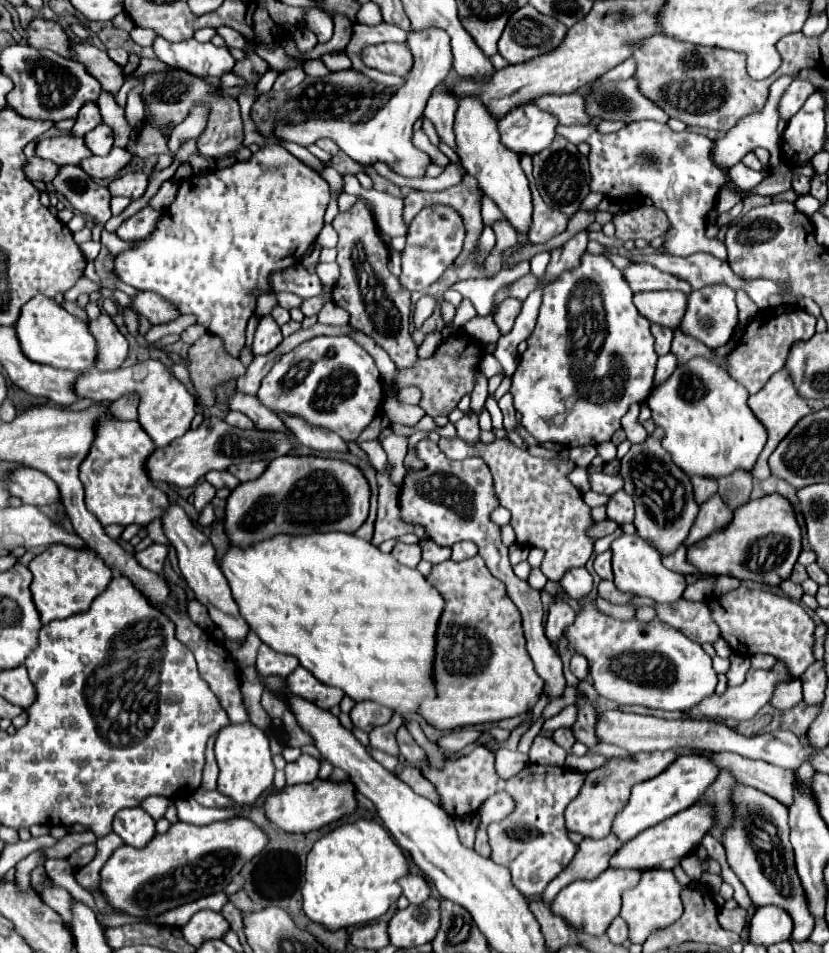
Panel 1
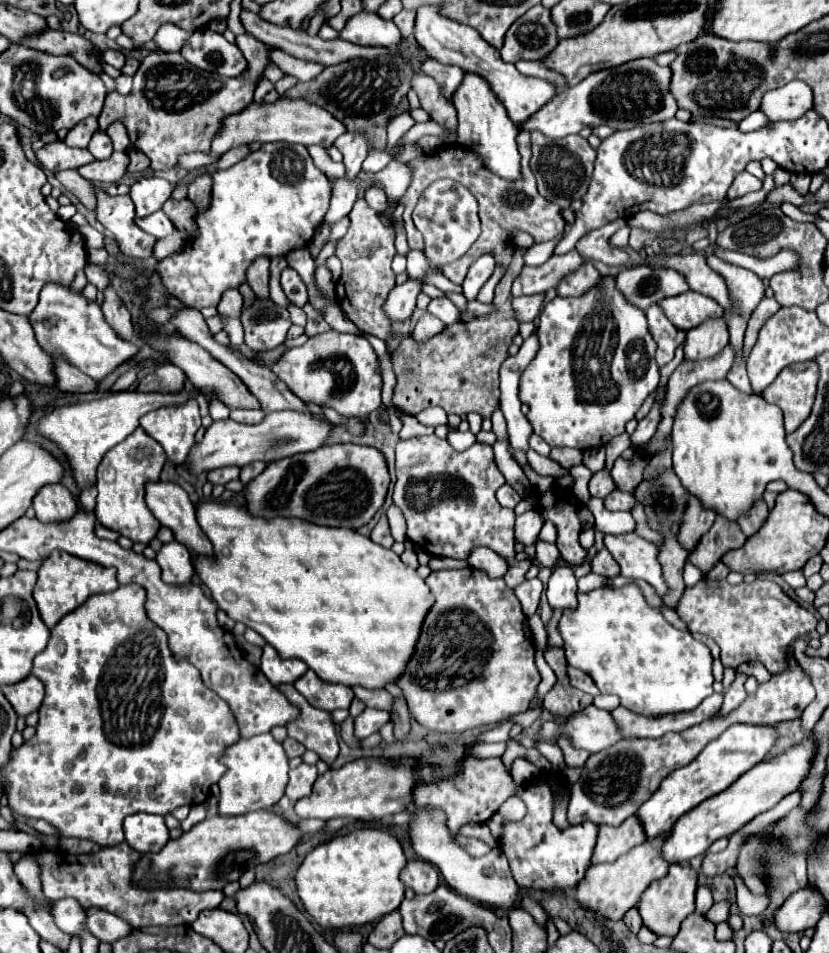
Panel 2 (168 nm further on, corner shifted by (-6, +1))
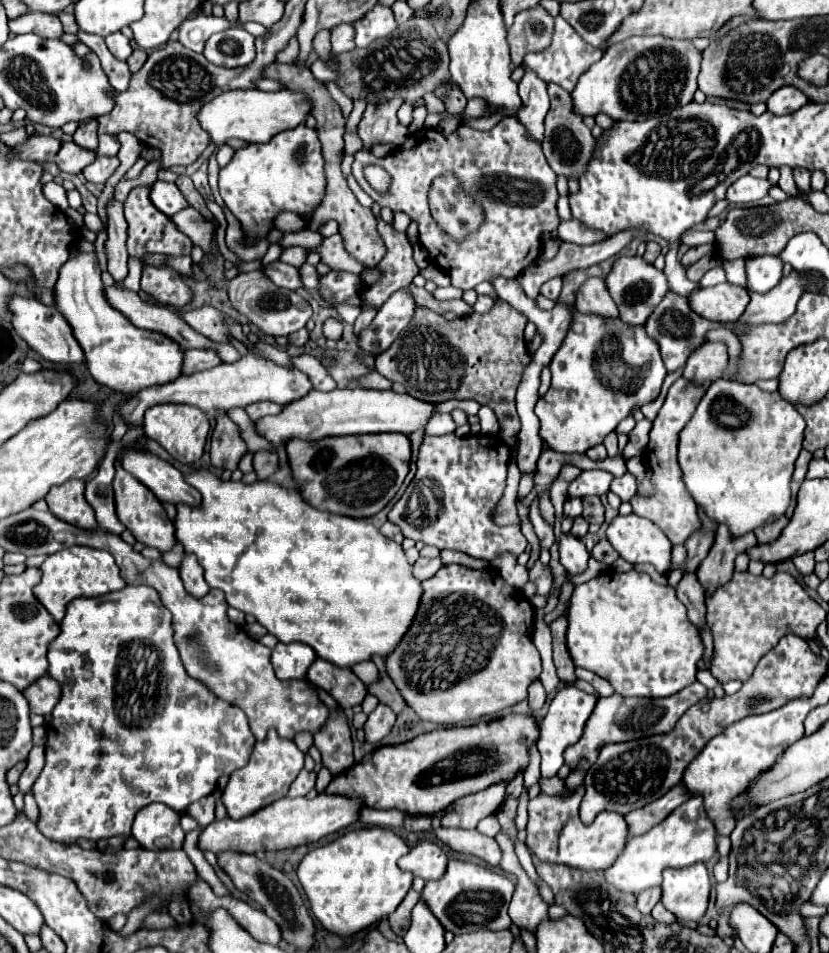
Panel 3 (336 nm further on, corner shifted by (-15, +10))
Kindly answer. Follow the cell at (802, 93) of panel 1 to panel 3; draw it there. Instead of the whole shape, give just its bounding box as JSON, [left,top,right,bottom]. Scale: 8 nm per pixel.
[765,86,809,114]

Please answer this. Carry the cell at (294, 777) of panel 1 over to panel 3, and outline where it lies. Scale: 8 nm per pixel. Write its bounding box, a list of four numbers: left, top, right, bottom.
[287,768,317,798]

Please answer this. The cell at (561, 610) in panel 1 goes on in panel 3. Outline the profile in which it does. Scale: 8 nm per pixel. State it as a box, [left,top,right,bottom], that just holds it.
[559,534,589,576]

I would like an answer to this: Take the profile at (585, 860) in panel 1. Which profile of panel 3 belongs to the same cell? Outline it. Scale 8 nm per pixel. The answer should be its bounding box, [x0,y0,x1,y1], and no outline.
[625,784,687,838]

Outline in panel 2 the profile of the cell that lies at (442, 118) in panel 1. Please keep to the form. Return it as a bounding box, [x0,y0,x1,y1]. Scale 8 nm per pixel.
[422,59,464,97]

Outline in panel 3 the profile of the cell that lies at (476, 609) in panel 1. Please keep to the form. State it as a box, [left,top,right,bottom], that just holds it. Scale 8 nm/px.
[387,564,541,724]

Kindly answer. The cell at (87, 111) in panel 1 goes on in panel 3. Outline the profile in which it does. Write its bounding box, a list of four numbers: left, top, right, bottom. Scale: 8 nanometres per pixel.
[73,118,97,150]

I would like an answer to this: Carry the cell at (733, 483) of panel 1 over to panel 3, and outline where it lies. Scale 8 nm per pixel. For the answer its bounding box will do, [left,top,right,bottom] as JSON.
[755,516,787,542]

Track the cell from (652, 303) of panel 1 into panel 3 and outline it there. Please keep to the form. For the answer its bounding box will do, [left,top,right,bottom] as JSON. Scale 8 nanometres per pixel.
[689,282,749,322]

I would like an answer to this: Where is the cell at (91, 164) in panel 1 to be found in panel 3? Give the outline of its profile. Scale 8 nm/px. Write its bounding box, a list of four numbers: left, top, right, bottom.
[83,156,119,184]

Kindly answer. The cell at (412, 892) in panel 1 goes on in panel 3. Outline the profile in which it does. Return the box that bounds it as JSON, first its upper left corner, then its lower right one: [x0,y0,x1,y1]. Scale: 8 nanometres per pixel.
[399,842,447,880]

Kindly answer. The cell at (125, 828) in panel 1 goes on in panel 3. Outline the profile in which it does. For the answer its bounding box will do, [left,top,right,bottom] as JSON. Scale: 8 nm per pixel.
[133,804,185,850]

